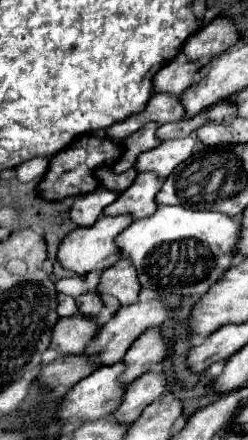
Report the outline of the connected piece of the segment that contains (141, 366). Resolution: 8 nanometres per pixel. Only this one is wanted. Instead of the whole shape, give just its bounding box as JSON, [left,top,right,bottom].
[120,327,170,383]

